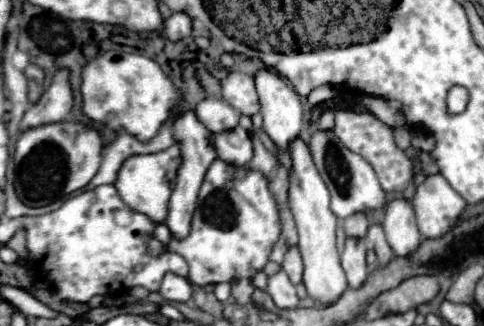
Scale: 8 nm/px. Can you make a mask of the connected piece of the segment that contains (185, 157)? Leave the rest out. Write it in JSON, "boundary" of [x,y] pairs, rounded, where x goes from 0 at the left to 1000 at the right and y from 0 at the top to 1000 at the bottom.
{"boundary":[[[397,337],[372,344],[360,374],[355,374],[355,417],[372,448],[372,509],[368,509],[368,540],[364,540],[364,571],[355,583],[351,601],[351,626],[347,626],[347,663],[343,663],[343,693],[351,699],[351,712],[364,730],[380,730],[388,724],[393,706],[393,681],[397,681],[397,656],[405,638],[405,607],[409,607],[409,583],[417,571],[421,534],[430,521],[430,509],[446,491],[446,466],[434,448],[434,399],[421,393],[421,380],[413,380],[413,368],[405,362],[405,350]]]}

